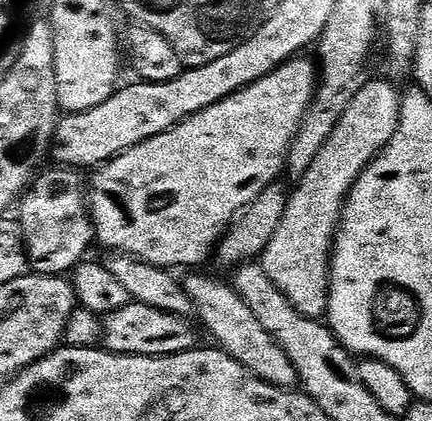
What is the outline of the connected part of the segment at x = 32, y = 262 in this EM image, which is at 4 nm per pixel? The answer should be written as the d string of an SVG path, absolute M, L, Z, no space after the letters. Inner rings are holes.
M43 168L35 176L30 188L20 198L16 219L24 231L29 268L34 273L61 277L83 261L96 238L88 208L88 185L83 174L76 169L53 168Z

